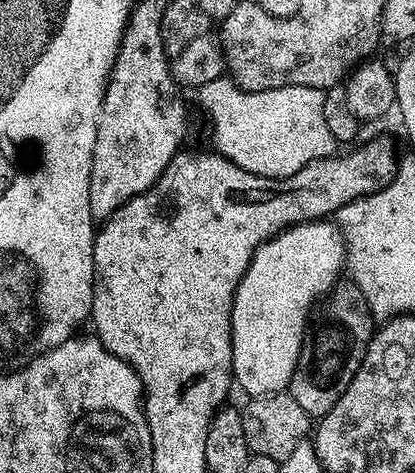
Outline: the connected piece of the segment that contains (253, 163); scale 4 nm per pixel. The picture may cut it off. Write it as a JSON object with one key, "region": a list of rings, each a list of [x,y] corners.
{"region":[[[222,77],[207,81],[207,85],[199,88],[199,95],[201,107],[209,114],[209,123],[213,126],[212,146],[216,154],[224,155],[239,165],[239,169],[247,169],[247,173],[255,173],[264,179],[289,179],[312,159],[330,158],[338,150],[339,144],[327,129],[326,118],[323,117],[325,91],[322,88],[280,87],[266,91],[244,91],[232,78]]]}

